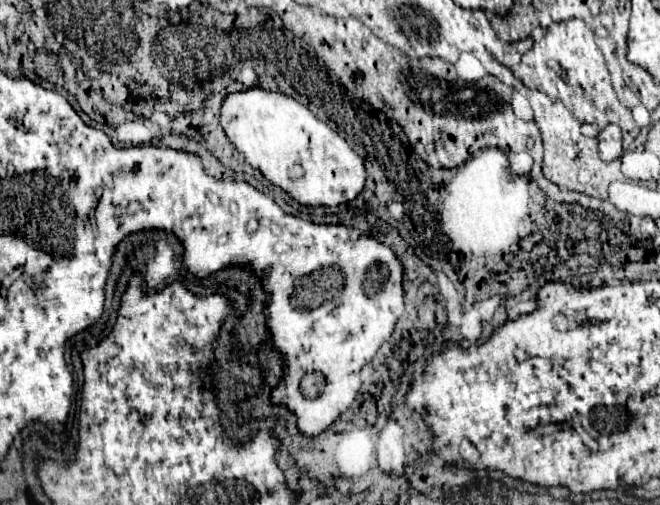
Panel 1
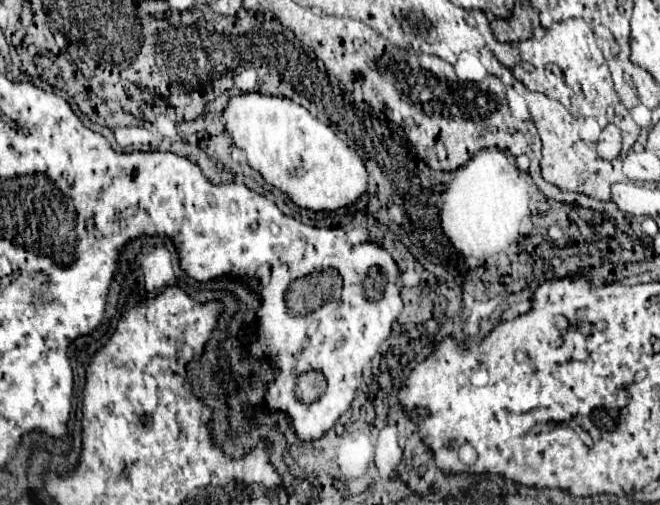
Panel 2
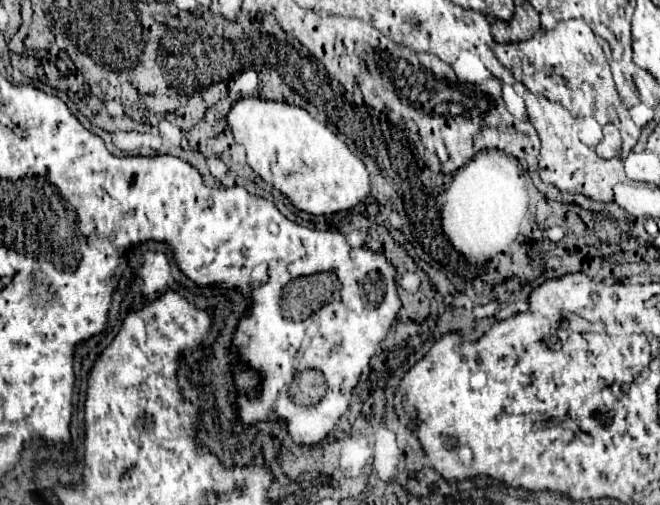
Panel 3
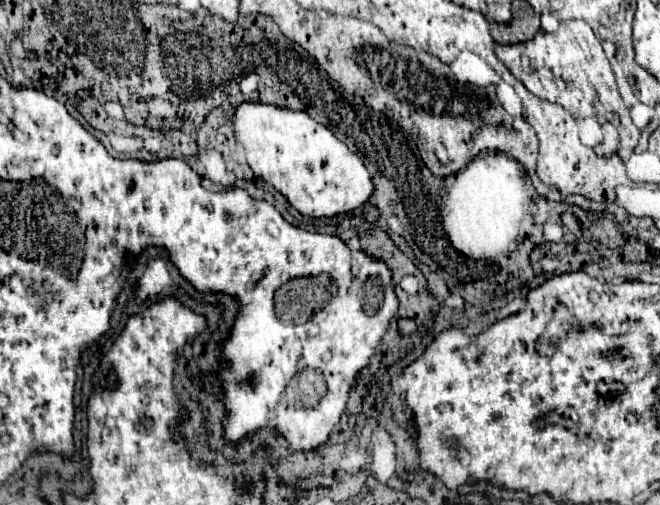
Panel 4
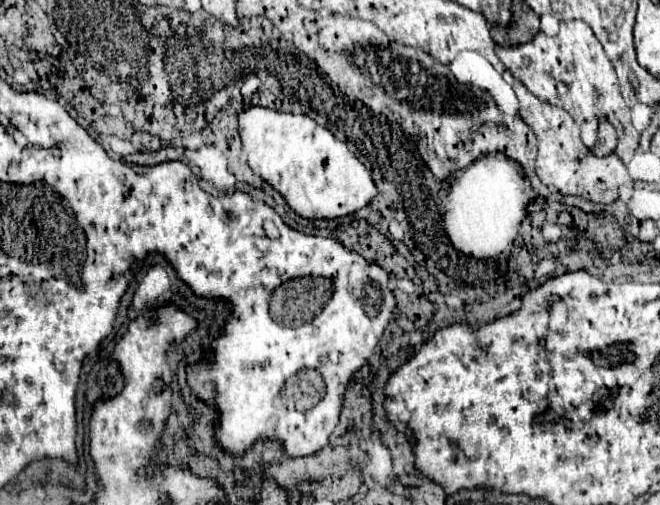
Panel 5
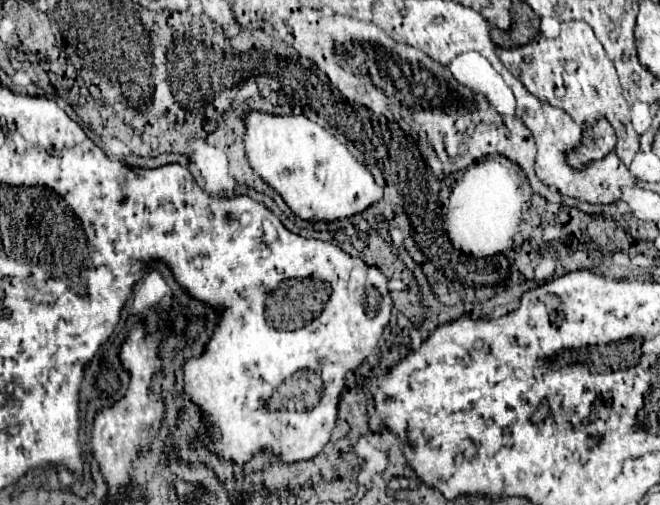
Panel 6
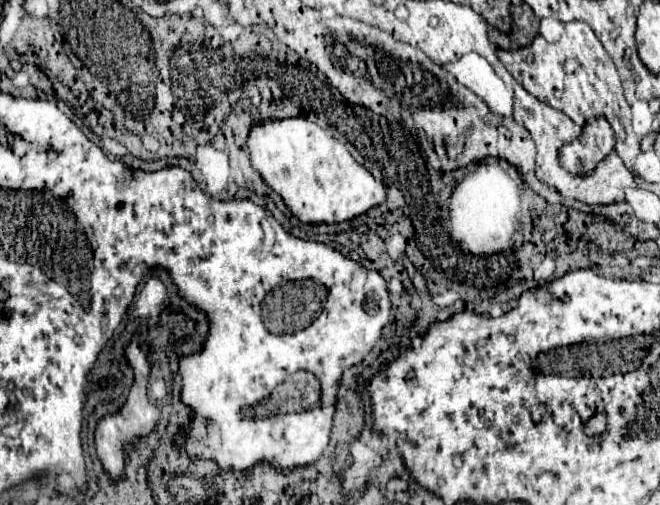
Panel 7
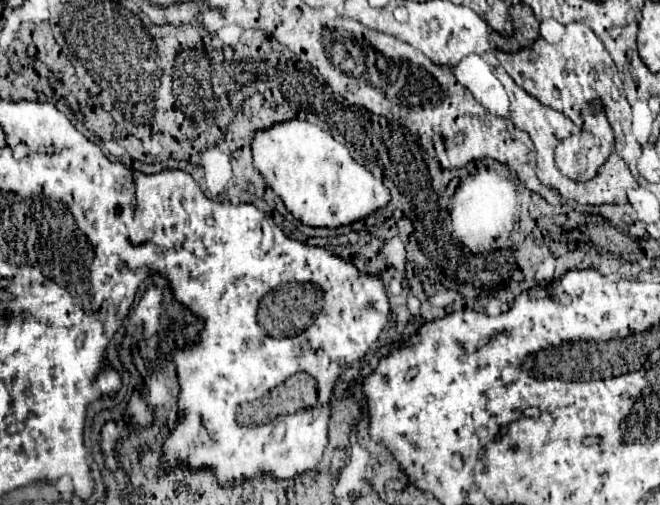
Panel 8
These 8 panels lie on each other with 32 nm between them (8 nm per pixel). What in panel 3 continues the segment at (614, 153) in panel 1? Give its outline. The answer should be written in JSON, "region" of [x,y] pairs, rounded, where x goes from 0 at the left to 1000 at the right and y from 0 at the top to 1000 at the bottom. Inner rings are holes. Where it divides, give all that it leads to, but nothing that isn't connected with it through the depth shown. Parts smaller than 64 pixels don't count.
{"region":[[[918,246],[912,261],[915,261],[915,273],[912,273],[909,285],[903,289],[906,309],[909,309],[909,313],[930,313],[930,309],[936,309],[939,289],[942,289],[936,253],[933,253],[930,246]]]}

